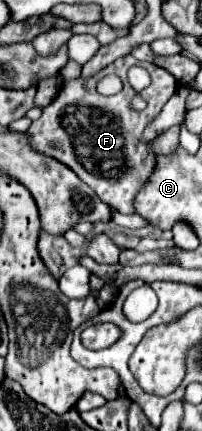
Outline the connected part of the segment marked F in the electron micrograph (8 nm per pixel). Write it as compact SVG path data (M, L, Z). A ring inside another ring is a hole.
M127 56L119 58L117 62L87 80L75 78L65 82L59 88L55 100L43 108L43 114L25 132L27 144L35 152L55 158L61 164L69 166L89 188L95 190L95 194L105 204L117 208L123 214L133 214L133 196L141 188L141 182L145 182L145 178L149 178L149 174L153 172L155 152L151 150L151 144L141 144L143 128L159 114L163 104L171 98L171 92L175 92L175 78L169 76L167 70L161 70L159 66L153 66L149 62L139 64L151 74L151 84L141 92L147 102L147 108L143 112L133 112L129 108L135 90L129 86L127 80ZM107 74L117 74L123 80L123 90L115 96L101 96L95 90L95 84ZM53 140L61 142L59 150L49 146Z

